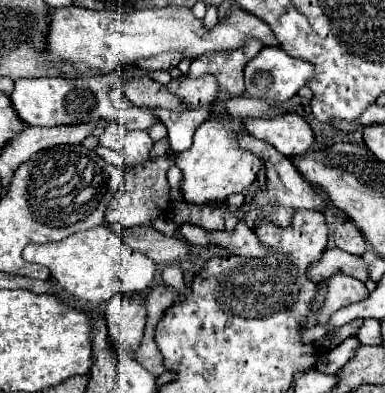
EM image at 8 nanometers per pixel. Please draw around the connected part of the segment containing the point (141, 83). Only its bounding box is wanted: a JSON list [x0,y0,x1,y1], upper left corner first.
[124,75,186,111]

